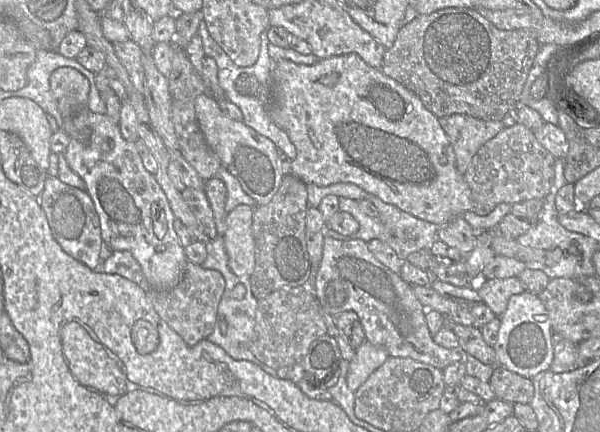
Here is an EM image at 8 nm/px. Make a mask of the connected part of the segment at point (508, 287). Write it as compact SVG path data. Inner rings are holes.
M518 277L481 279L476 285L483 303L493 311L496 317L504 314L512 295L525 291Z

